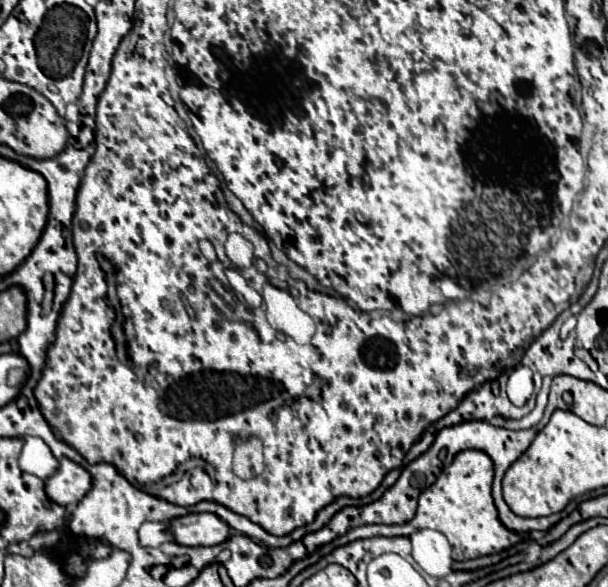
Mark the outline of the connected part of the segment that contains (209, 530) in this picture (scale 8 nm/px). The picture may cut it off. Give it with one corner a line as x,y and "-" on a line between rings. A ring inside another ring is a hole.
188,513
170,521
170,533
176,543
186,547
218,545
228,539
230,527
212,513

